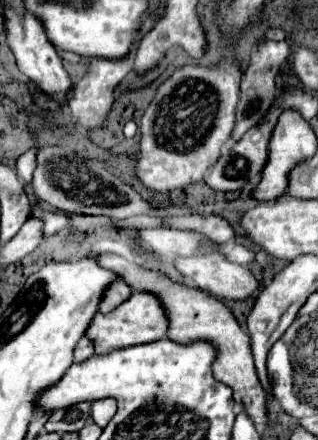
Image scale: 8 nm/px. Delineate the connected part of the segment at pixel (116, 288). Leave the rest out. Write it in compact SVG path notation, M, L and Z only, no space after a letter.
M114 281L108 285L108 293L104 293L104 301L100 301L100 311L110 313L114 307L118 307L122 301L126 301L132 295L132 289L124 281Z

